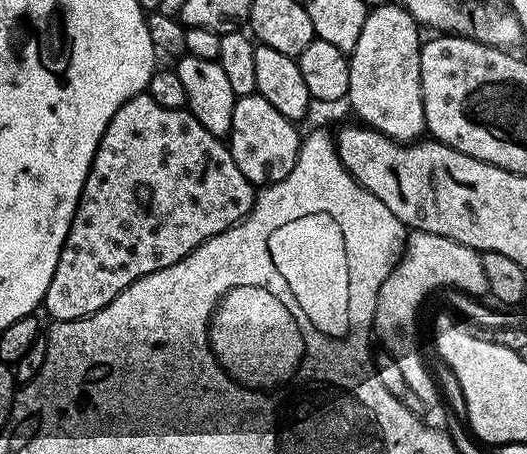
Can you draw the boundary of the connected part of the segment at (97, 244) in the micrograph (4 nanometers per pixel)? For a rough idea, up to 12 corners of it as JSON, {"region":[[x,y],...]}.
{"region":[[191,112],[109,121],[41,304],[56,323],[241,222]]}

